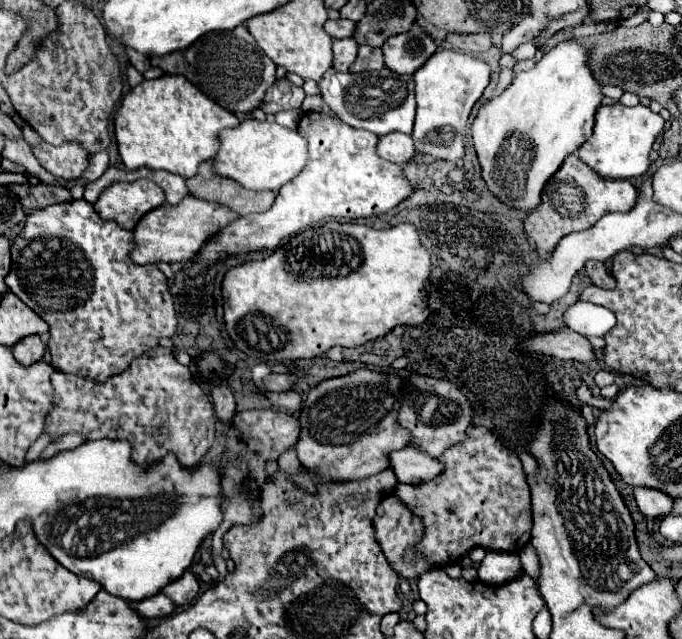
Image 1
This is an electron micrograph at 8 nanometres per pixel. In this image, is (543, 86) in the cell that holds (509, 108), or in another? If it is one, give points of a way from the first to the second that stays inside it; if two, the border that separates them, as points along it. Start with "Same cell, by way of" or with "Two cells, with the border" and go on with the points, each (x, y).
Same cell, by way of (513, 104)

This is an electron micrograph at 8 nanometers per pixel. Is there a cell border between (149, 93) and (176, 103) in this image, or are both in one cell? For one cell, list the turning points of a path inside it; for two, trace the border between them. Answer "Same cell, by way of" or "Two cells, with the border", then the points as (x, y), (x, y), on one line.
Same cell, by way of (156, 104)

